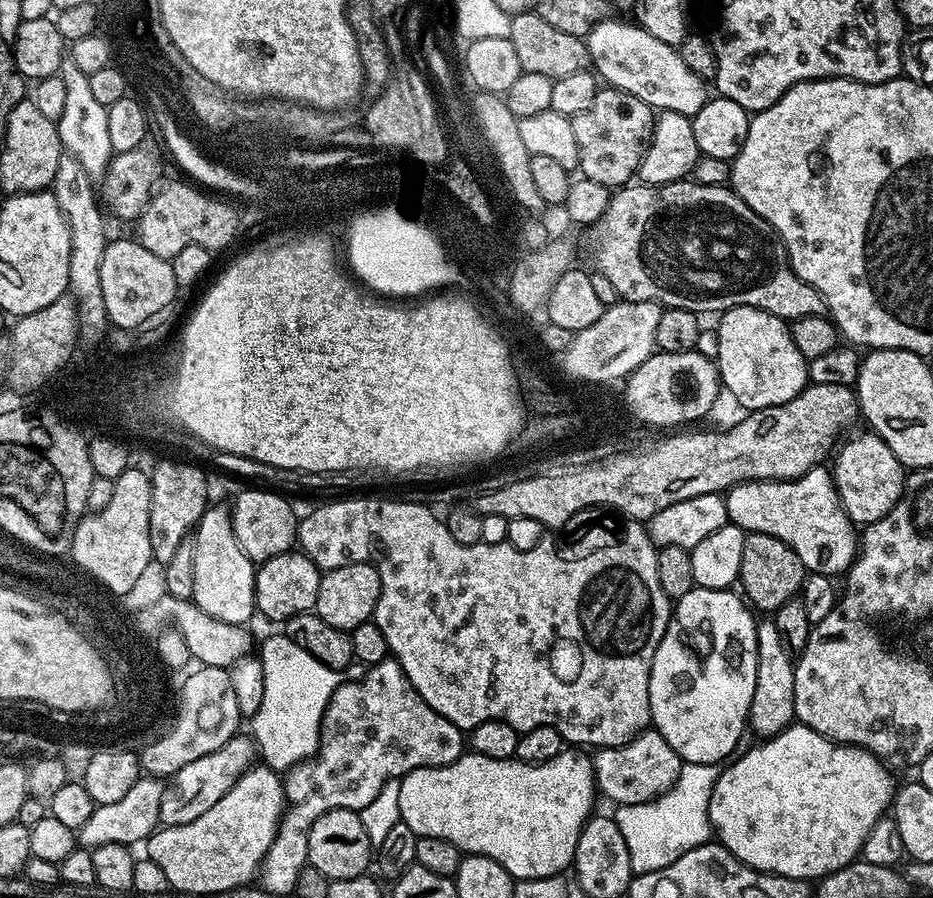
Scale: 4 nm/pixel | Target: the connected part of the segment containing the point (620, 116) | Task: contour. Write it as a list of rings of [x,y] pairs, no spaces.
[[[601,87],[590,110],[582,110],[577,116],[571,117],[574,138],[578,138],[578,168],[582,176],[609,190],[627,185],[639,173],[656,118],[657,113],[646,102],[642,102],[642,98],[621,88]]]

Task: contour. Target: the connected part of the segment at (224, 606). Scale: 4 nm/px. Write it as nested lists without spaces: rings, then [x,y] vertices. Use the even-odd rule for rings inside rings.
[[[213,503],[205,508],[194,529],[194,590],[192,600],[206,614],[222,622],[247,625],[254,616],[256,602],[256,568],[244,553],[232,529],[229,505]]]

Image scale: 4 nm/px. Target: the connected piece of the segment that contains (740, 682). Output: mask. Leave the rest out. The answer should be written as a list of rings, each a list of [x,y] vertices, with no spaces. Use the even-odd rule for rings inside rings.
[[[693,587],[675,601],[672,621],[652,659],[650,710],[655,731],[670,742],[685,764],[715,766],[719,760],[727,761],[737,751],[740,735],[746,732],[756,681],[757,621],[752,620],[751,614],[749,605],[741,597],[718,588]]]

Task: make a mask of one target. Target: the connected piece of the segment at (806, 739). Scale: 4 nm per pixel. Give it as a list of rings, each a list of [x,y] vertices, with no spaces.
[[[799,722],[793,723],[792,727],[787,728],[784,732],[779,732],[777,736],[765,739],[757,744],[760,745],[757,748],[750,749],[745,756],[737,755],[727,765],[729,768],[717,778],[716,785],[714,785],[715,780],[711,785],[708,798],[708,823],[715,839],[728,848],[730,854],[737,856],[747,868],[756,868],[760,872],[771,872],[773,876],[785,876],[795,880],[812,882],[817,878],[829,876],[831,872],[836,872],[839,868],[845,868],[847,864],[853,863],[861,855],[866,842],[866,834],[870,834],[870,830],[874,830],[874,822],[882,819],[894,800],[892,776],[888,773],[891,771],[886,767],[884,761],[873,756],[866,748],[837,744],[835,740],[827,740],[825,736],[818,735],[817,732]]]

